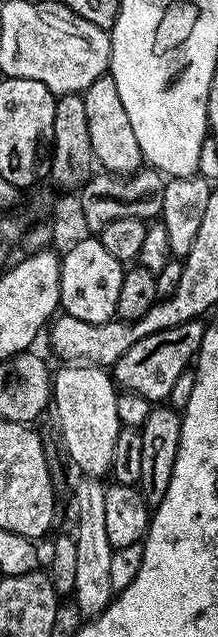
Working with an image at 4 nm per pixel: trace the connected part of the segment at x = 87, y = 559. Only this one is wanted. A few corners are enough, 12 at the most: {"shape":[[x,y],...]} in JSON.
{"shape":[[75,487],[77,574],[73,600],[83,617],[116,594],[105,534],[107,487]]}

